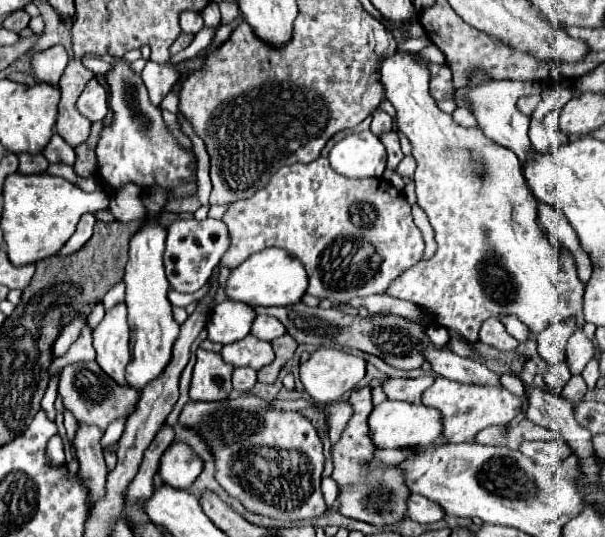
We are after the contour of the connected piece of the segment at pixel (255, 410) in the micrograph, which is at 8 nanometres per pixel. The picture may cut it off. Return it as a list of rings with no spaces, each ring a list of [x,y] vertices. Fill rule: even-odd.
[[[245,393],[215,403],[191,401],[185,405],[179,421],[197,429],[211,445],[219,485],[249,511],[299,521],[319,517],[327,509],[321,493],[323,445],[317,429],[299,411],[277,411],[265,399]],[[283,461],[287,461],[285,469]]]

